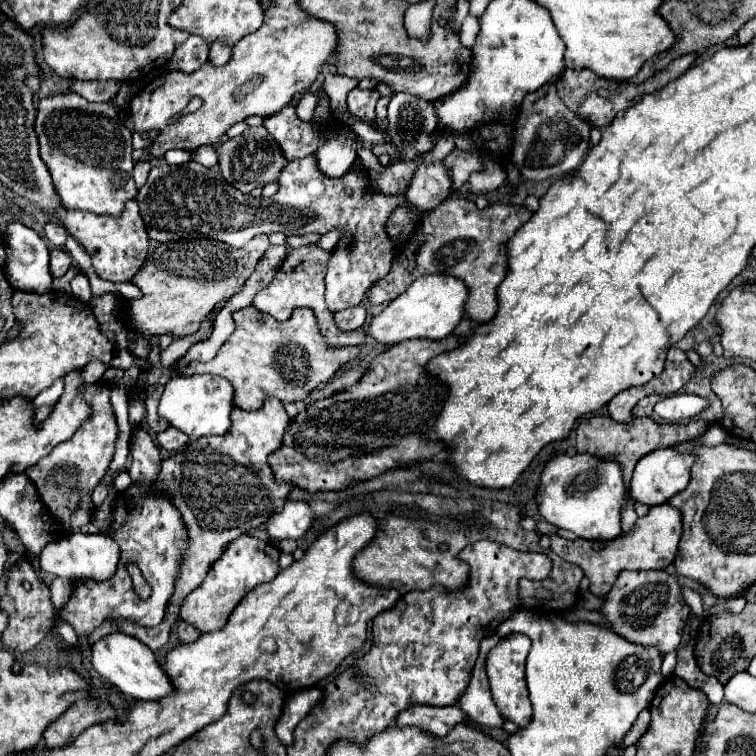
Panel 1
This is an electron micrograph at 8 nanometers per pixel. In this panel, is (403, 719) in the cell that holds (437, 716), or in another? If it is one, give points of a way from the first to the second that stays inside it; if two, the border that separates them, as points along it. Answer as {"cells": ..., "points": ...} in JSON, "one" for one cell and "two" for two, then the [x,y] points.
{"cells":"one","points":[[423,711]]}

